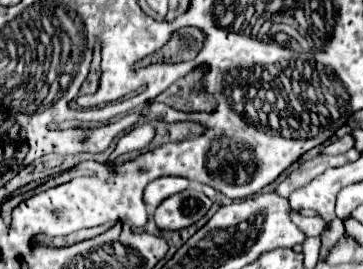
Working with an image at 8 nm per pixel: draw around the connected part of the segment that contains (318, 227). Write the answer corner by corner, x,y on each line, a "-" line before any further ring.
294,210
290,212
290,220
292,220
307,237
320,236
326,228
326,223
320,216
306,217

